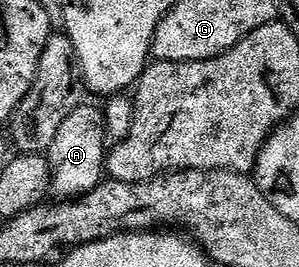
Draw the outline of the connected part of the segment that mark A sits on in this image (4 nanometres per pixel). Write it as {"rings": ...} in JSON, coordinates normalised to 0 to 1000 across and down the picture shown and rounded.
{"rings":[[[241,397],[224,434],[204,453],[204,468],[191,483],[184,521],[164,554],[164,700],[177,719],[187,715],[201,749],[247,745],[268,730],[288,727],[331,697],[338,670],[331,655],[351,625],[351,494],[338,457],[338,416],[318,401],[264,401]]]}

